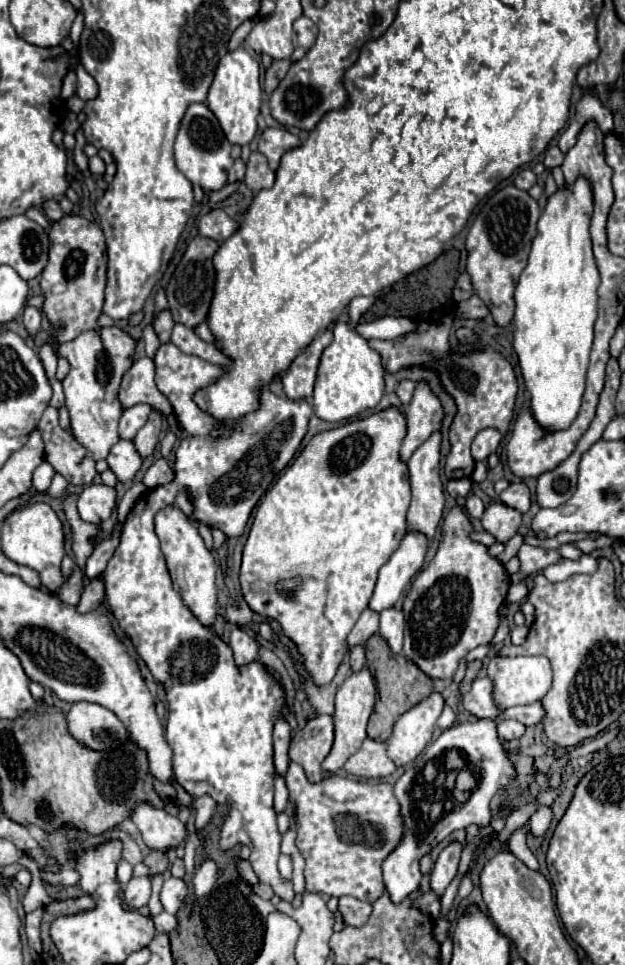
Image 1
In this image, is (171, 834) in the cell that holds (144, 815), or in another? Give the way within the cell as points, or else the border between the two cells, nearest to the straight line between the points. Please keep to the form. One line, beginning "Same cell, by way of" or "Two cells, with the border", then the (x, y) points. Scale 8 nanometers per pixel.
Same cell, by way of (155, 826)

